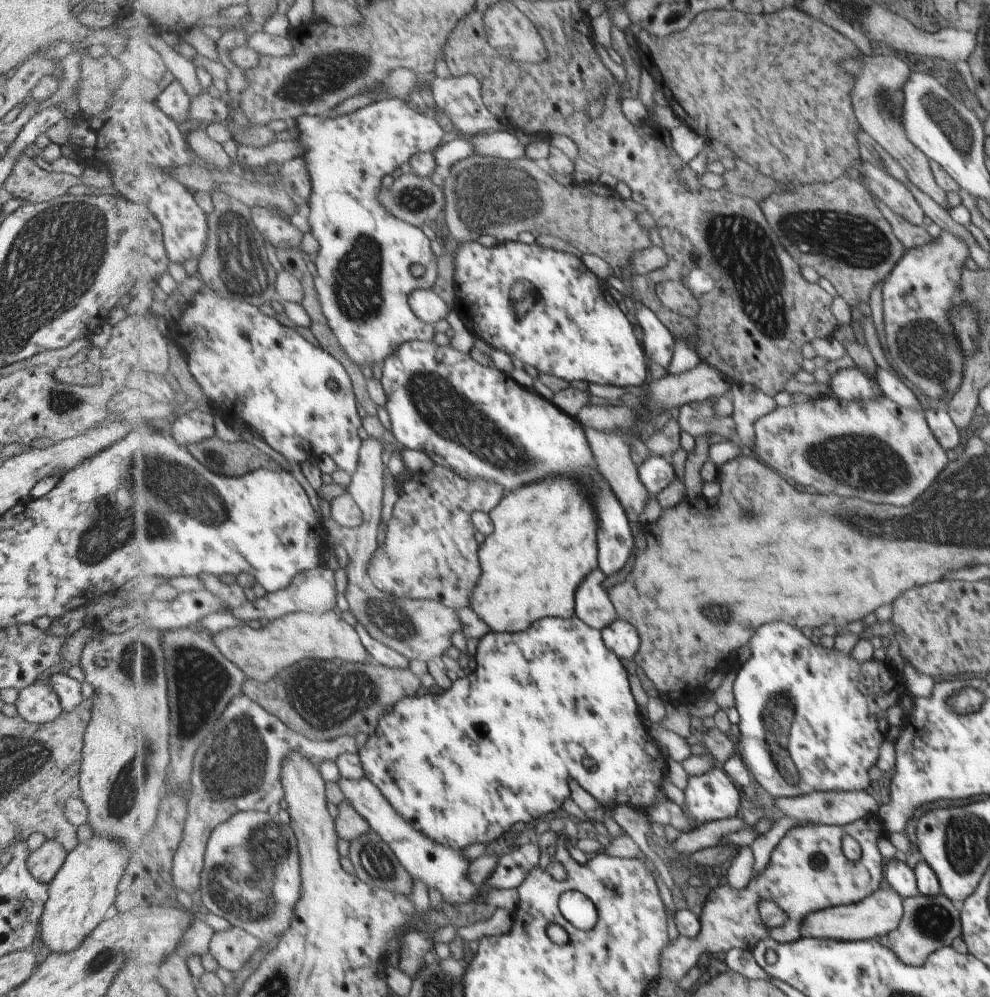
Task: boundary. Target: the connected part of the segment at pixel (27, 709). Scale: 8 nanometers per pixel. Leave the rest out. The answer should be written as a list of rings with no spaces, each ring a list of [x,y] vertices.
[[[44,682],[20,689],[15,705],[18,714],[31,723],[49,723],[62,714],[60,699],[55,690]]]

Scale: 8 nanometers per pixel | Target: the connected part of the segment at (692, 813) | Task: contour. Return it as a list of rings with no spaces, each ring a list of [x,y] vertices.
[[[716,768],[702,776],[690,776],[687,806],[682,807],[689,817],[704,823],[733,819],[745,806],[742,793],[725,769]]]

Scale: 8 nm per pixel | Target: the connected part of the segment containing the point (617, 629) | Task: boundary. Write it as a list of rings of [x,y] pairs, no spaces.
[[[619,618],[615,623],[603,629],[603,633],[607,645],[615,650],[620,658],[635,660],[639,655],[642,640],[636,626],[632,626],[628,620]]]

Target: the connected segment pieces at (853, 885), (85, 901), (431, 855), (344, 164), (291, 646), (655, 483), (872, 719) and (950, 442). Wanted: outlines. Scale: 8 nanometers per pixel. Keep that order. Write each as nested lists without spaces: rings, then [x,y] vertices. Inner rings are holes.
[[[868,815],[844,826],[810,823],[793,828],[775,848],[770,866],[763,873],[753,876],[749,885],[736,889],[726,884],[710,891],[701,916],[701,935],[697,939],[681,936],[679,941],[671,942],[663,956],[661,979],[668,977],[680,981],[694,966],[700,966],[702,958],[715,957],[724,950],[755,950],[764,939],[776,939],[781,943],[800,940],[800,929],[808,915],[863,901],[880,888],[882,856],[877,840],[882,834],[884,826],[878,815]],[[844,836],[852,836],[860,844],[862,854],[859,860],[851,861],[842,853]],[[768,900],[777,902],[789,914],[785,925],[771,927],[764,920],[761,904]]]
[[[95,835],[72,849],[63,867],[48,884],[48,898],[40,921],[40,936],[52,953],[75,951],[81,942],[113,912],[122,886],[130,878],[128,853],[119,843]]]
[[[341,776],[338,781],[348,800],[357,808],[357,811],[369,822],[371,830],[380,834],[401,858],[404,866],[416,880],[422,879],[428,888],[437,888],[445,901],[451,904],[468,904],[477,902],[480,888],[470,876],[471,860],[464,858],[464,849],[447,847],[432,840],[426,832],[409,823],[390,802],[389,798],[380,790],[380,787],[368,777],[360,780]]]
[[[384,99],[383,101],[376,101],[371,103],[353,113],[349,113],[343,116],[328,115],[308,115],[296,120],[287,121],[288,128],[295,126],[295,129],[299,132],[298,141],[301,141],[305,151],[303,156],[298,157],[298,160],[307,160],[309,169],[311,170],[311,177],[314,182],[313,196],[309,200],[310,215],[308,215],[309,222],[311,224],[311,230],[313,236],[320,242],[320,252],[316,258],[317,275],[315,281],[319,292],[319,300],[321,302],[324,316],[326,316],[328,323],[332,329],[332,332],[336,336],[338,342],[343,347],[346,354],[355,362],[358,366],[361,364],[368,364],[374,366],[378,362],[385,362],[388,357],[391,357],[395,352],[400,350],[402,345],[406,345],[412,341],[432,341],[436,336],[436,328],[429,322],[424,322],[417,314],[411,305],[411,296],[417,290],[430,290],[436,280],[438,280],[438,257],[434,254],[434,248],[432,248],[432,240],[430,236],[422,230],[421,227],[396,216],[381,199],[381,192],[384,189],[384,178],[394,174],[402,168],[402,164],[411,162],[411,160],[420,153],[429,153],[438,150],[442,140],[444,140],[444,128],[440,126],[440,122],[435,116],[430,114],[421,113],[419,108],[413,107],[406,100],[403,99]],[[414,266],[426,266],[428,272],[424,276],[416,276],[414,274]]]
[[[334,610],[325,613],[309,613],[299,612],[290,613],[286,616],[278,618],[278,620],[270,621],[266,626],[254,628],[254,626],[244,625],[231,627],[224,631],[220,631],[214,636],[215,643],[220,650],[232,661],[237,664],[244,672],[248,679],[254,678],[258,682],[268,682],[272,678],[276,678],[280,673],[291,666],[299,665],[302,661],[333,661],[341,658],[344,662],[364,663],[368,658],[367,646],[364,644],[363,638],[360,636],[357,627],[348,624],[338,612]]]
[[[651,455],[643,465],[639,466],[639,473],[642,482],[645,482],[652,495],[666,490],[677,477],[670,457],[658,455]]]
[[[772,622],[764,626],[764,630],[756,633],[751,640],[752,656],[751,659],[739,668],[739,677],[736,681],[735,695],[737,698],[737,710],[740,712],[741,738],[737,741],[739,754],[745,760],[751,773],[756,780],[768,790],[774,797],[799,797],[813,792],[820,791],[866,791],[870,788],[870,778],[868,772],[878,760],[878,750],[880,744],[886,738],[888,732],[888,710],[897,704],[901,707],[905,705],[905,699],[901,699],[902,694],[908,694],[905,686],[905,672],[893,671],[886,660],[878,661],[875,659],[866,659],[866,662],[858,662],[850,653],[842,652],[836,647],[831,649],[822,645],[814,644],[807,638],[798,626],[790,622]]]
[[[931,407],[925,412],[926,422],[944,450],[954,450],[960,444],[960,431],[946,409]]]

